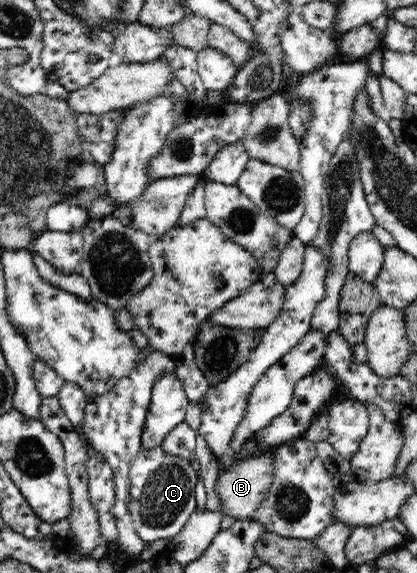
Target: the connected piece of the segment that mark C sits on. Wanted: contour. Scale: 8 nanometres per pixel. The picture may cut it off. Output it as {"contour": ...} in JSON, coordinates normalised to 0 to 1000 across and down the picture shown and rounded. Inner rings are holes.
{"contour":[[[386,780],[341,784],[312,808],[309,838],[312,876],[309,894],[319,904],[319,918],[345,948],[374,941],[408,941],[434,927],[448,913],[468,885],[468,846],[475,825],[458,817],[453,803],[398,794]]]}

